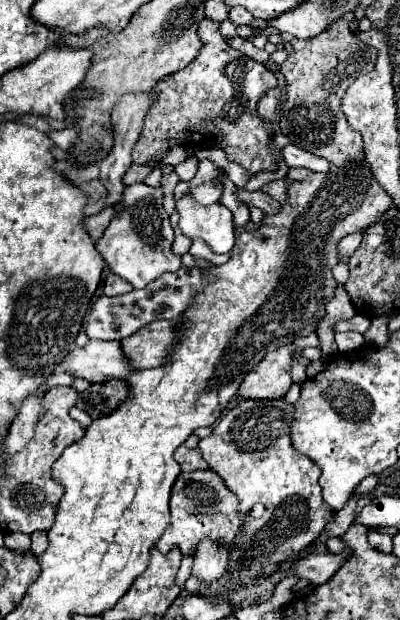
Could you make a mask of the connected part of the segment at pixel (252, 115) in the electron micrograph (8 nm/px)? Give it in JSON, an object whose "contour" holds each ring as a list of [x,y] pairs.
{"contour":[[[204,18],[198,34],[204,46],[184,70],[172,74],[172,78],[160,86],[160,92],[146,112],[140,140],[132,150],[132,160],[144,164],[158,152],[168,150],[166,140],[178,138],[194,148],[224,148],[228,160],[242,164],[252,176],[260,170],[276,170],[278,164],[266,148],[268,132],[256,114],[260,94],[276,86],[276,76],[264,64],[234,50],[220,34],[220,22]]]}

